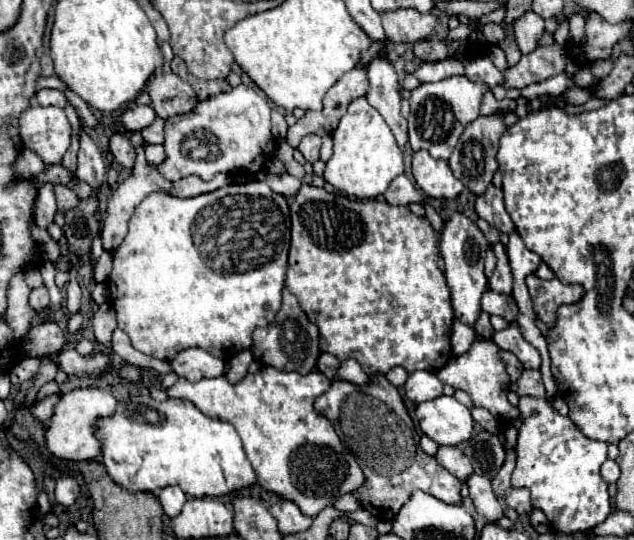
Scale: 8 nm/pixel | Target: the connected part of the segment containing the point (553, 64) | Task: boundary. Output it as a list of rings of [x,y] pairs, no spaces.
[[[568,16],[560,18],[558,32],[554,34],[554,38],[556,38],[556,42],[552,46],[536,48],[532,54],[522,56],[522,60],[516,66],[506,68],[502,72],[504,88],[522,90],[524,86],[528,86],[532,82],[542,82],[542,80],[548,80],[550,76],[564,72],[564,68],[566,68]]]

